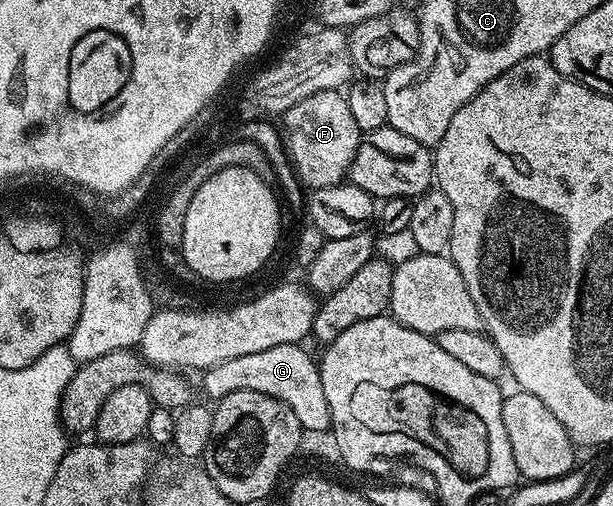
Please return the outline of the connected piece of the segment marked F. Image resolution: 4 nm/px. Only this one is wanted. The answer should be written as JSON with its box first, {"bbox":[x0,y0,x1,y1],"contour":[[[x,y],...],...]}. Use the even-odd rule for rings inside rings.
{"bbox":[283,90,362,188],"contour":[[[340,90],[320,91],[311,97],[303,97],[291,109],[283,113],[285,127],[283,123],[283,135],[287,140],[289,157],[293,161],[293,168],[297,171],[302,184],[306,188],[330,187],[346,182],[349,174],[349,166],[355,157],[355,153],[361,144],[362,131],[359,125],[355,125],[355,117],[351,117],[351,105],[347,105],[345,95]]]}

